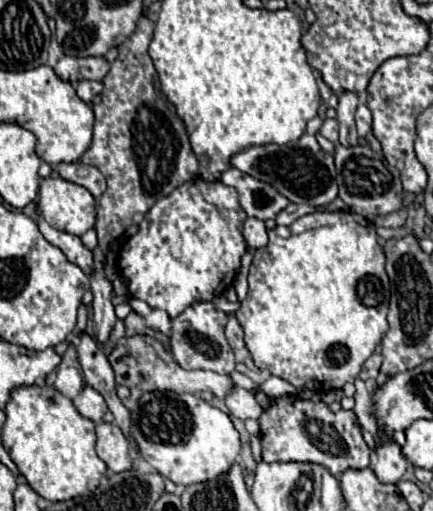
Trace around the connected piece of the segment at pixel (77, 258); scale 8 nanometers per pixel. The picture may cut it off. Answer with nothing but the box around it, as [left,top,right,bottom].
[37,208,93,274]

